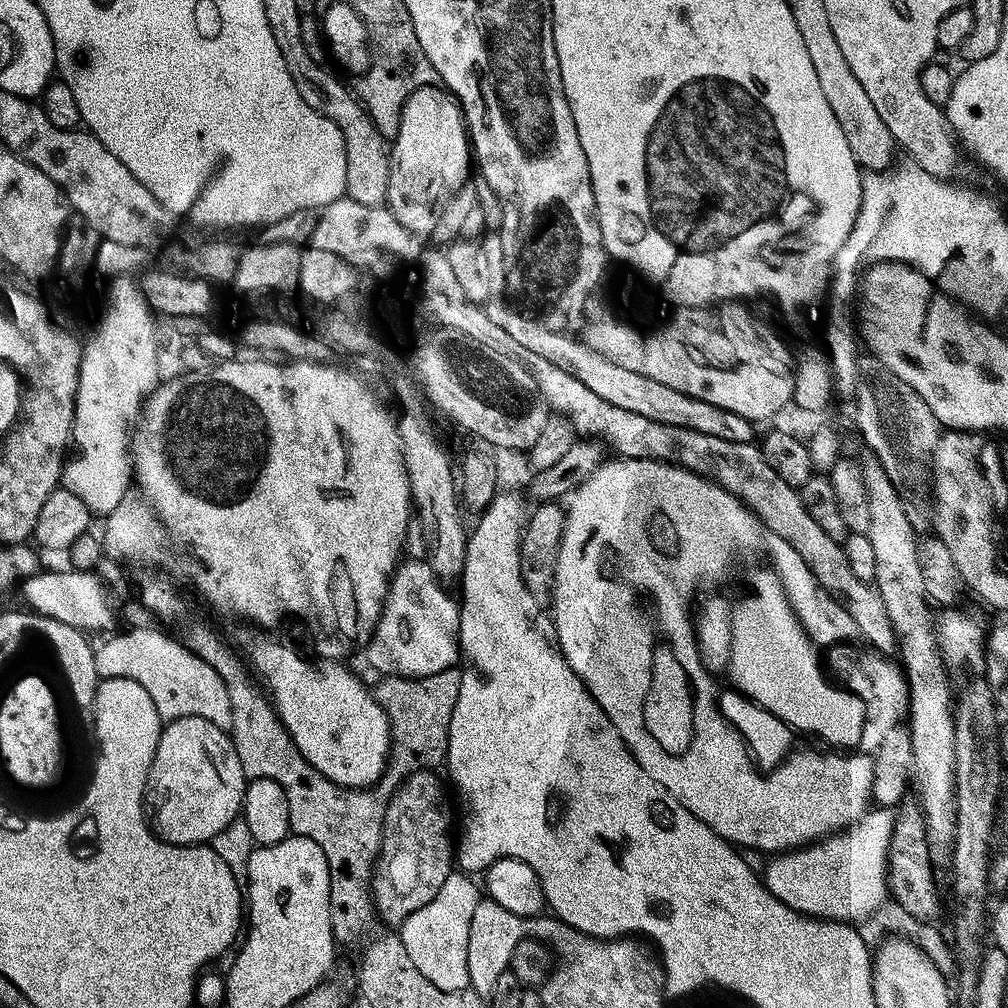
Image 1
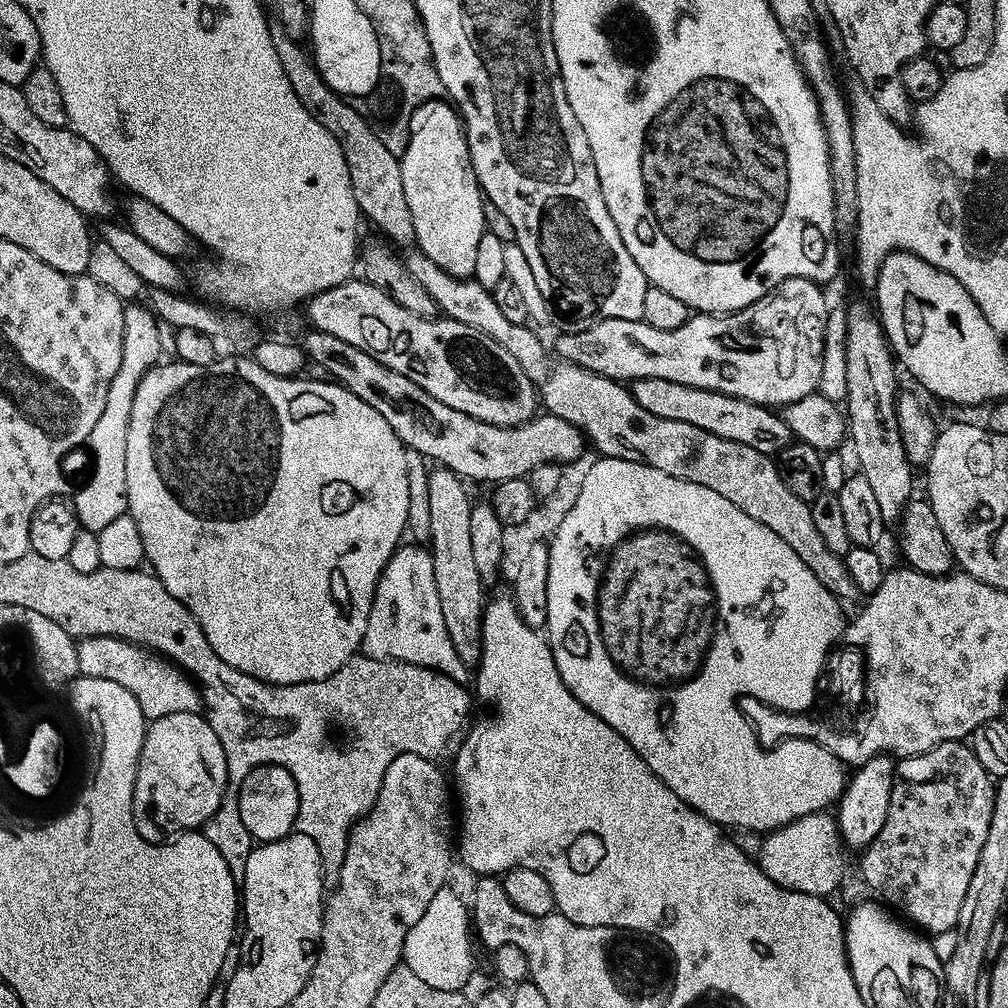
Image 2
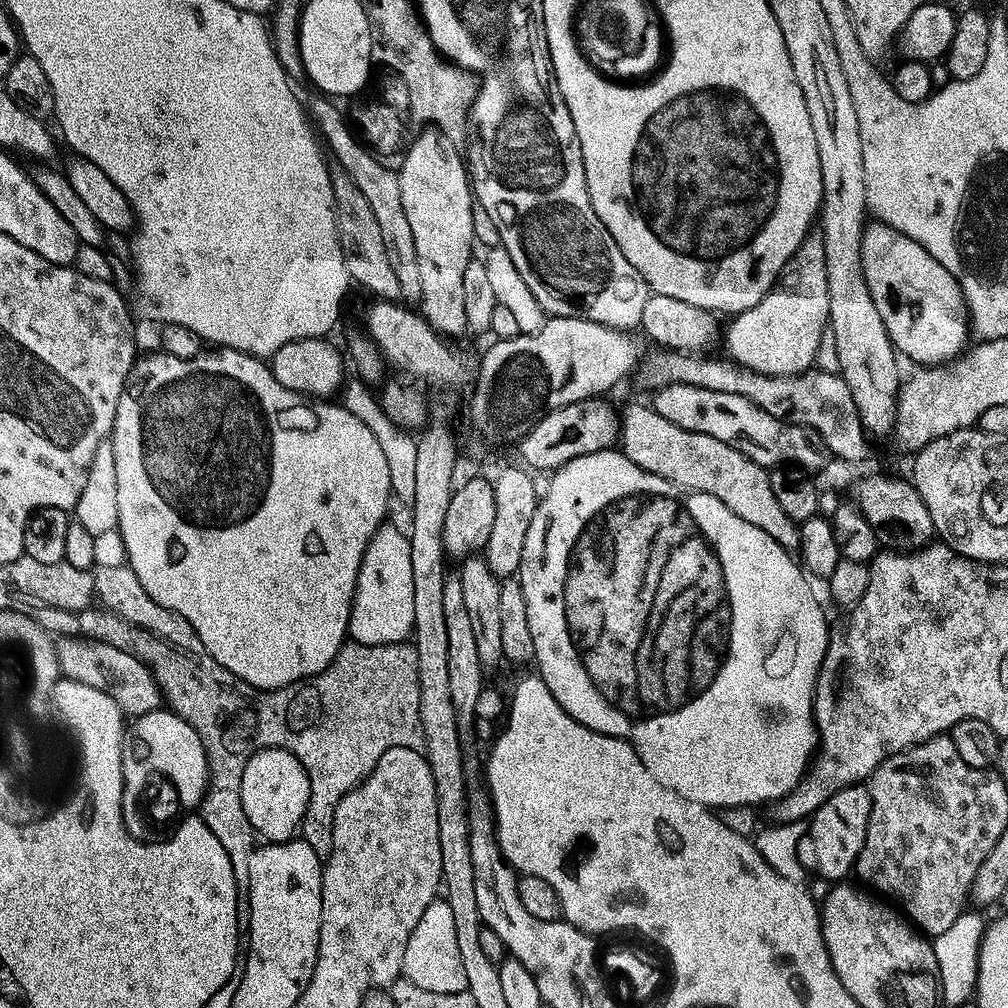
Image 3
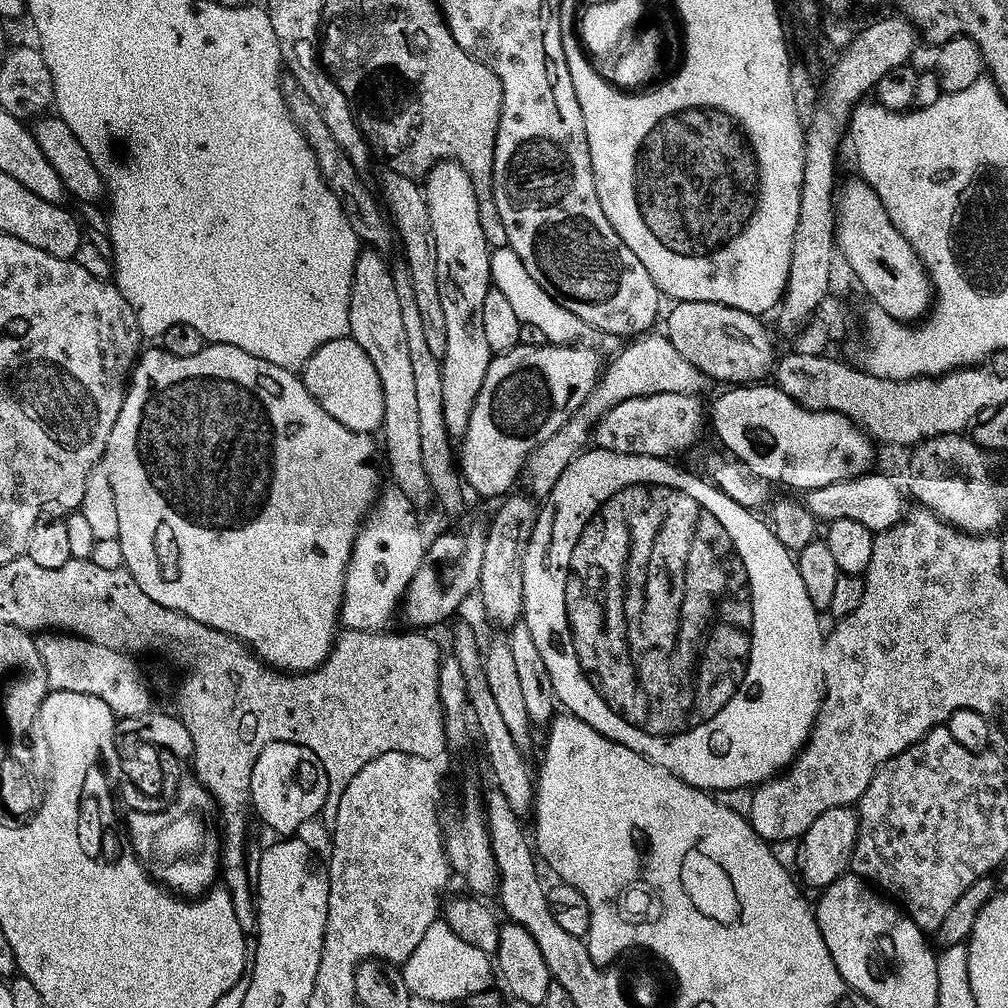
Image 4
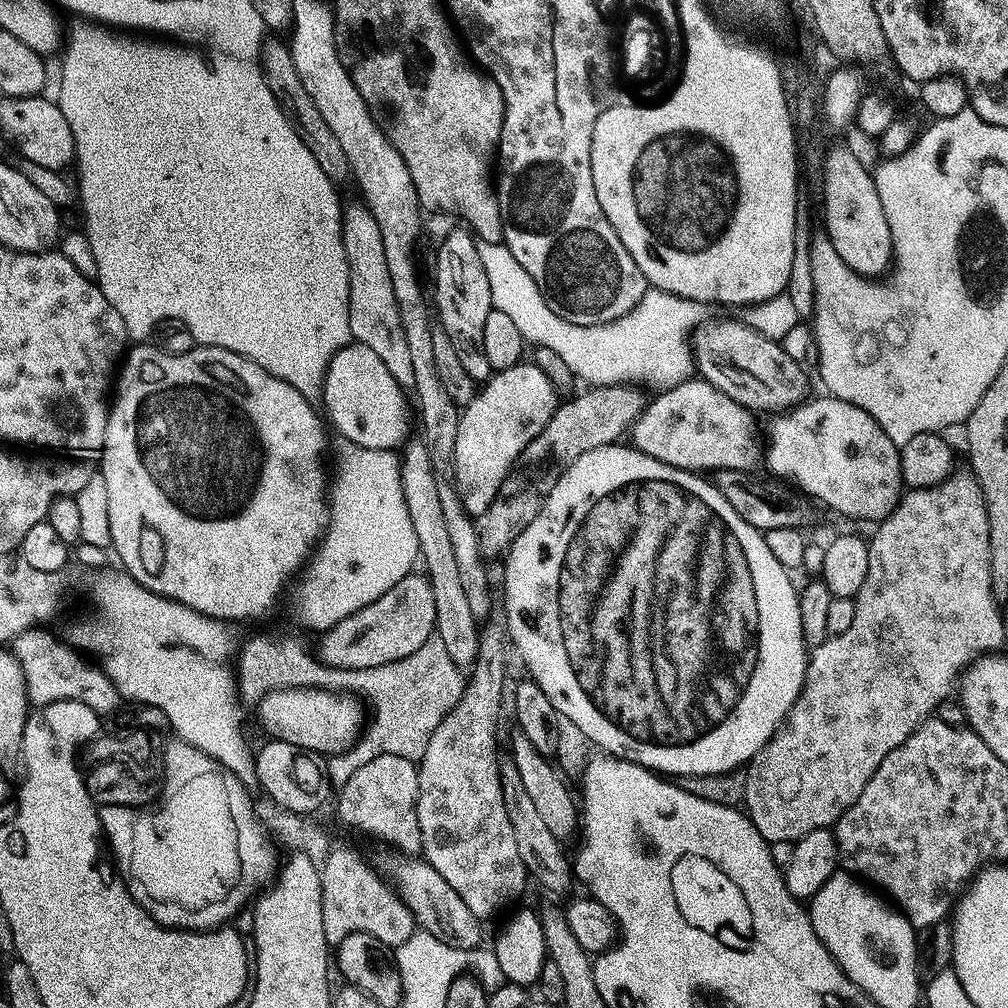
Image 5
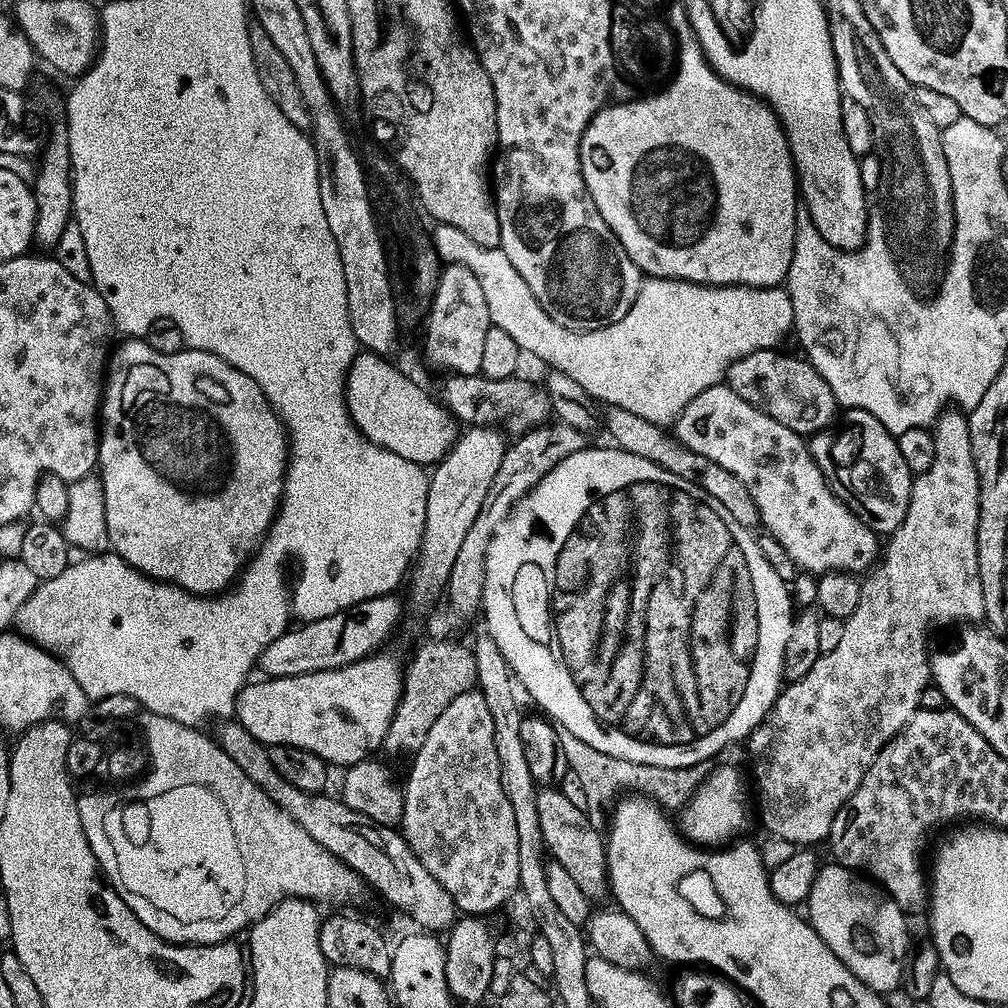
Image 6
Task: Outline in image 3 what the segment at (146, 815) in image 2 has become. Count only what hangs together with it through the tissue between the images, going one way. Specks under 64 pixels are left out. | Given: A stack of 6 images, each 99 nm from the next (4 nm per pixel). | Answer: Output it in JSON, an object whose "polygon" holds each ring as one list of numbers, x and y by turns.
{"polygon":[[171,710,147,712,135,717,131,723,126,728,127,751,129,748,132,752,141,752,145,762,157,772,155,775,172,783,181,805,188,810,195,809,209,788,208,751,204,749,198,730]]}

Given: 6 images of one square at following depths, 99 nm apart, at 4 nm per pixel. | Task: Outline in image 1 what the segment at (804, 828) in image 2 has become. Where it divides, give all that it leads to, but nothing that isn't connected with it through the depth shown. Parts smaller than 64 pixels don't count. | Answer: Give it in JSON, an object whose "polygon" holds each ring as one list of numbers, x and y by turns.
{"polygon":[[876,806,855,824,831,836,773,855,768,869,762,872,764,885,774,898,804,916,860,922,856,920,868,918,874,906,889,895,888,844,893,823,893,813]]}

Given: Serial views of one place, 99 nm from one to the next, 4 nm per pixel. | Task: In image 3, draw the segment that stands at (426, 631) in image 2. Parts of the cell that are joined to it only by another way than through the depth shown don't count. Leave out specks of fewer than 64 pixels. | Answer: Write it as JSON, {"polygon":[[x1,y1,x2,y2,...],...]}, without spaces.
{"polygon":[[382,526,368,544,358,574,352,613,348,619,348,636,357,644,382,646,402,644,413,635,414,575,411,566,411,542,396,528]]}

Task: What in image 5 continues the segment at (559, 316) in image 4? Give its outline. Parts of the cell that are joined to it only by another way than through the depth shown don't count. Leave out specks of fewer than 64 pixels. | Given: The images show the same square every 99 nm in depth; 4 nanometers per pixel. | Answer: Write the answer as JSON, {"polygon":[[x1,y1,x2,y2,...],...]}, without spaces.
{"polygon":[[476,240,476,249,478,258,482,258,482,270,486,270,486,278,490,282,493,309,511,318,514,326,518,326,522,338,529,345,554,350,566,362,576,378,585,380,585,385,645,386,644,384,649,384,650,387,656,388,652,390,665,390,678,386,693,375,694,361,690,337,697,325,705,319,704,312,706,312,705,305,698,303,697,300,687,300,681,296,663,292,661,288,649,287,642,294,638,306,634,306,634,310,630,310,622,318,605,324,566,322,566,318,558,318,558,314,550,310,549,297,541,292,534,278,530,278,530,274,526,274,526,270,518,266,518,258,510,254,507,244]]}

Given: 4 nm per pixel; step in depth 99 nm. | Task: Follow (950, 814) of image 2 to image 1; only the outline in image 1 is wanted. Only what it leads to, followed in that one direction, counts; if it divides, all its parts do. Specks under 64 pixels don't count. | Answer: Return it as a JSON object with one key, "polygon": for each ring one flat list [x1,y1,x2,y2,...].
{"polygon":[[912,806,901,816,897,815,892,826,892,841,888,844,888,890,902,910,908,910,920,920,931,921,940,908,940,900,928,869,928,851,930,845,925,835,924,817,919,807]]}

